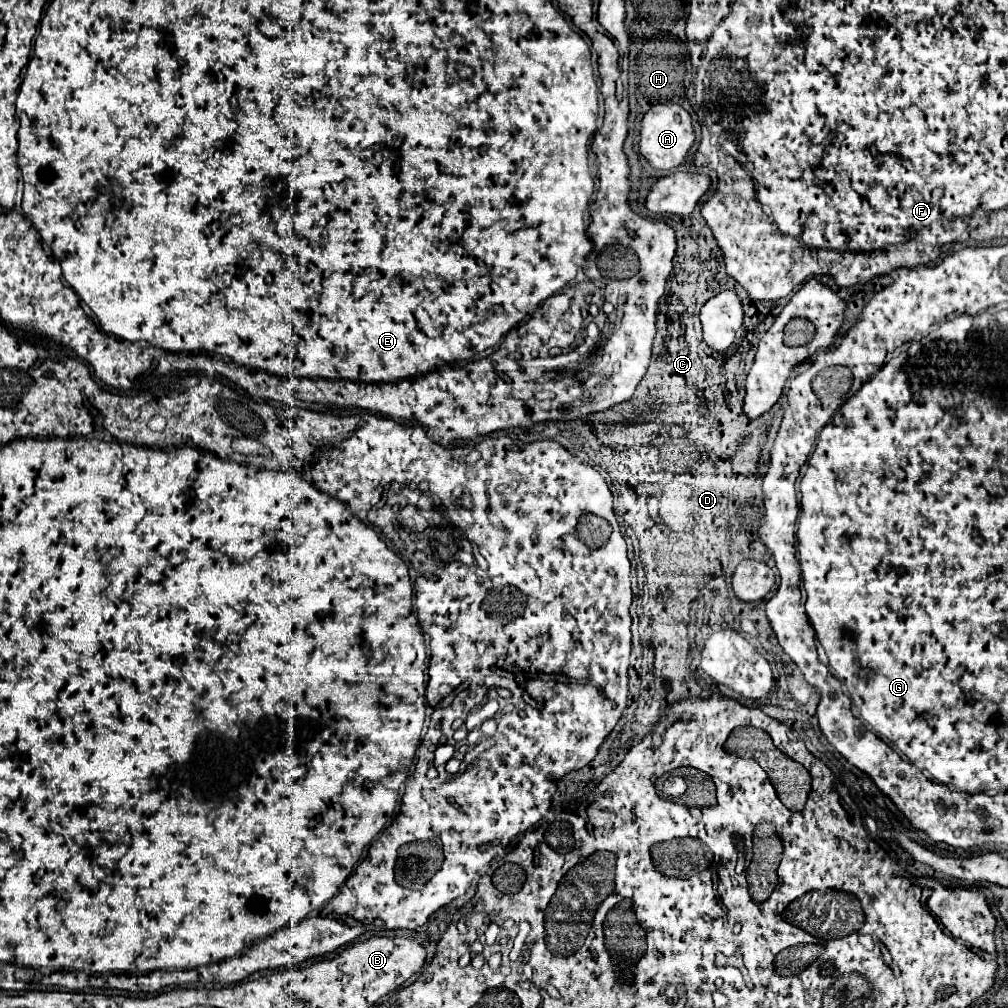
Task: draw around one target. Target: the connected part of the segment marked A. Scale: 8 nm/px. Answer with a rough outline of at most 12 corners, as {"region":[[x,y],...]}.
{"region":[[653,105],[639,153],[659,171],[685,163],[695,143],[691,115]]}

